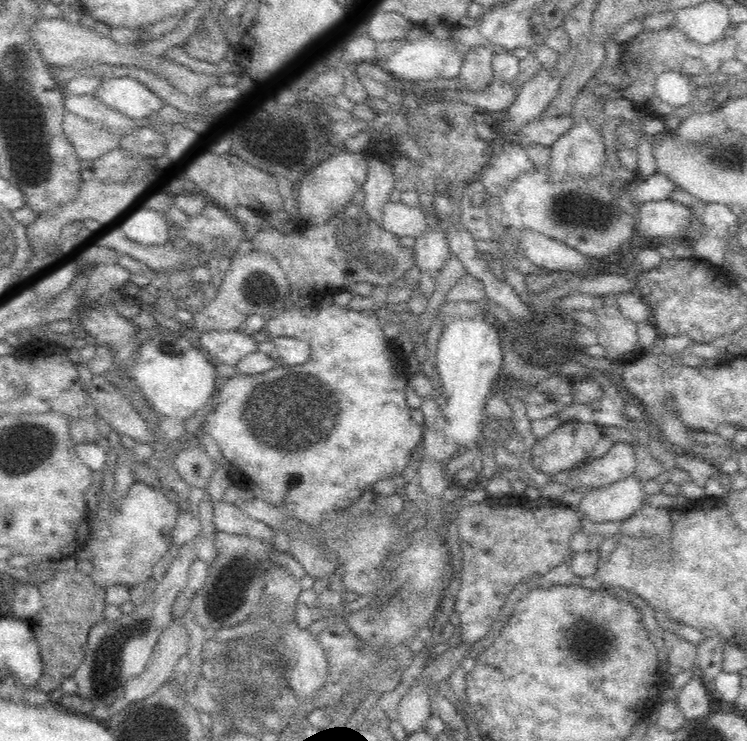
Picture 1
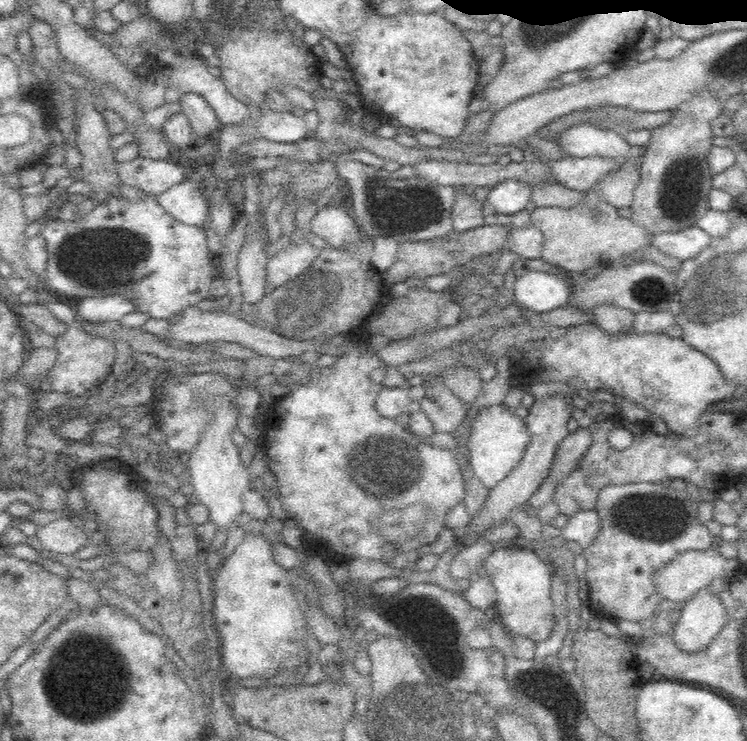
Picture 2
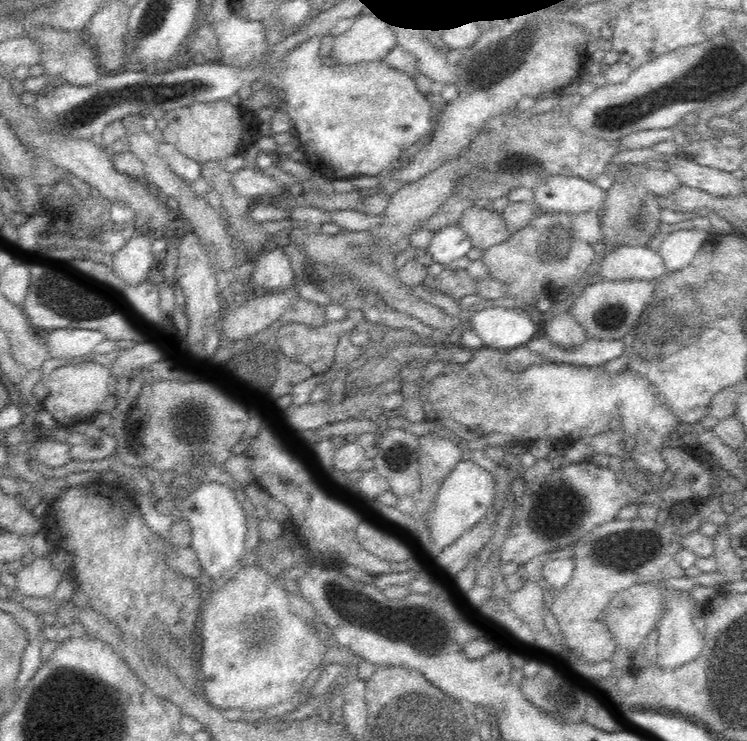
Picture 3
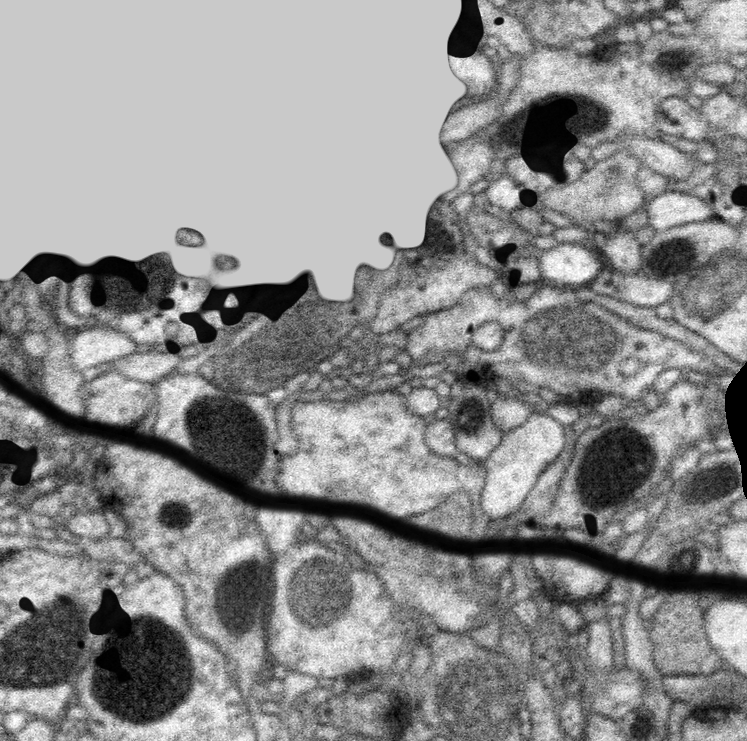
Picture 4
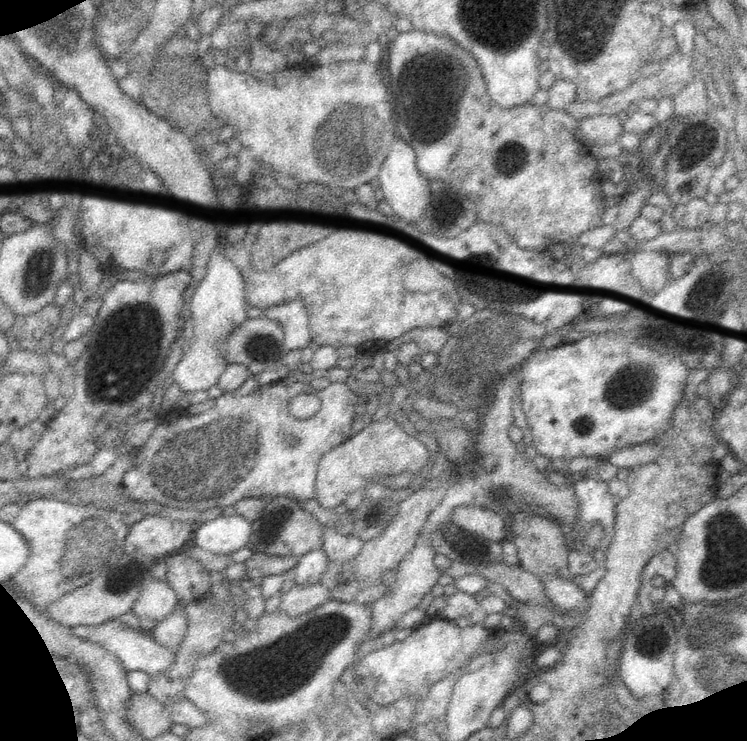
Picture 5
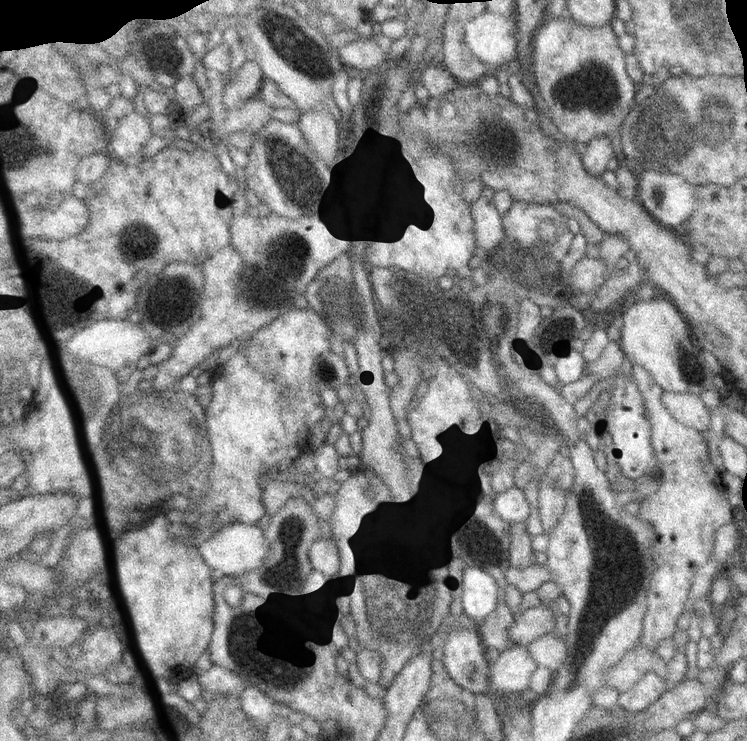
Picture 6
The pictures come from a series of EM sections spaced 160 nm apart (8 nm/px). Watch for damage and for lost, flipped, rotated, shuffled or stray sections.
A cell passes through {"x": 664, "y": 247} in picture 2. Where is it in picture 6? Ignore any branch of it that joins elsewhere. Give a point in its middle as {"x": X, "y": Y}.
{"x": 509, "y": 674}

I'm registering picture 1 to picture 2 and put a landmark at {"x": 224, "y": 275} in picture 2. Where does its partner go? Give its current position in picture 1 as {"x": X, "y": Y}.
{"x": 461, "y": 226}

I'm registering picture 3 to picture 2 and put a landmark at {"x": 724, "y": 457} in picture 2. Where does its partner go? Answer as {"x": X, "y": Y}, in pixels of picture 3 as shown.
{"x": 688, "y": 490}

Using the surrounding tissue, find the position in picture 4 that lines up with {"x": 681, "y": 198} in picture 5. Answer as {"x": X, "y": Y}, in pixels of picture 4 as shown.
{"x": 28, "y": 426}

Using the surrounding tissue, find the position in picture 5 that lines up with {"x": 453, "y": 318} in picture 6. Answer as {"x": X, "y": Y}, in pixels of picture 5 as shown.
{"x": 488, "y": 449}

